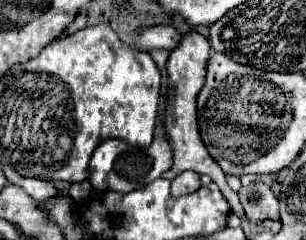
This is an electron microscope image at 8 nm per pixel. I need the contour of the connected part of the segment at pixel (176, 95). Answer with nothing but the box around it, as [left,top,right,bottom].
[164,33,242,215]

